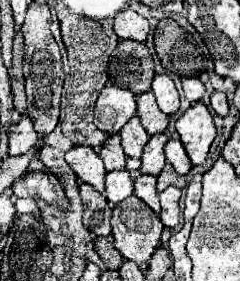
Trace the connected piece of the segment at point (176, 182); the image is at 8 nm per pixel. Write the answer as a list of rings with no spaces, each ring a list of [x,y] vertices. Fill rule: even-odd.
[[[166,163],[164,169],[162,169],[162,173],[158,175],[158,191],[164,191],[164,189],[170,187],[170,185],[184,189],[184,187],[188,185],[188,181],[186,181],[186,177],[178,175],[178,173],[174,171],[174,167],[170,167],[170,163]]]

